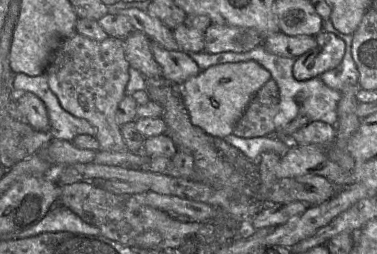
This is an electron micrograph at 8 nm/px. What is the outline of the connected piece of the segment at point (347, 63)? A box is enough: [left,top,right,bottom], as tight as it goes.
[320,19,359,91]

